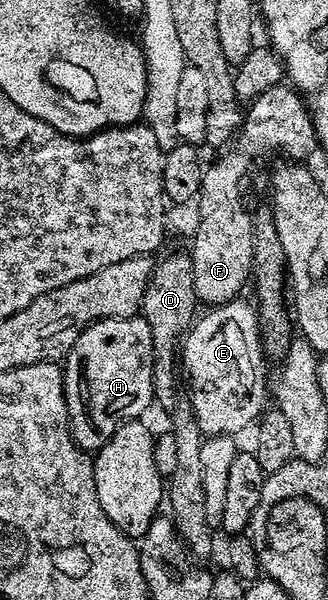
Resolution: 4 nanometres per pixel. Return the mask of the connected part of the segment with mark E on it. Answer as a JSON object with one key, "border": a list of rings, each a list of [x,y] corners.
{"border":[[[245,298],[229,301],[208,309],[209,312],[198,315],[183,340],[183,372],[189,375],[189,393],[187,399],[193,405],[193,413],[199,422],[202,437],[231,436],[244,428],[252,429],[256,425],[267,404],[266,357],[262,353],[261,332],[257,324],[254,305]]]}

